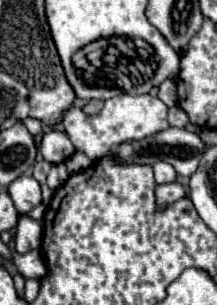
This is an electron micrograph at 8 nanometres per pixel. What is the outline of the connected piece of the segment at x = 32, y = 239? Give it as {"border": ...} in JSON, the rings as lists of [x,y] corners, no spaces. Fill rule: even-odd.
{"border":[[[26,214],[18,216],[16,226],[16,250],[18,254],[26,254],[42,244],[42,224]]]}

